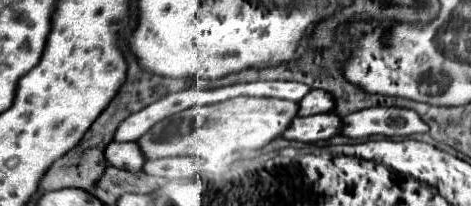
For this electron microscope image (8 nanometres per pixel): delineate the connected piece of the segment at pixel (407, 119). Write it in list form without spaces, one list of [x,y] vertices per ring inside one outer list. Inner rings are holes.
[[[367,108],[343,118],[345,126],[343,136],[349,138],[369,138],[373,134],[393,138],[393,136],[411,136],[417,132],[429,132],[429,126],[419,118],[417,112],[409,108]]]

